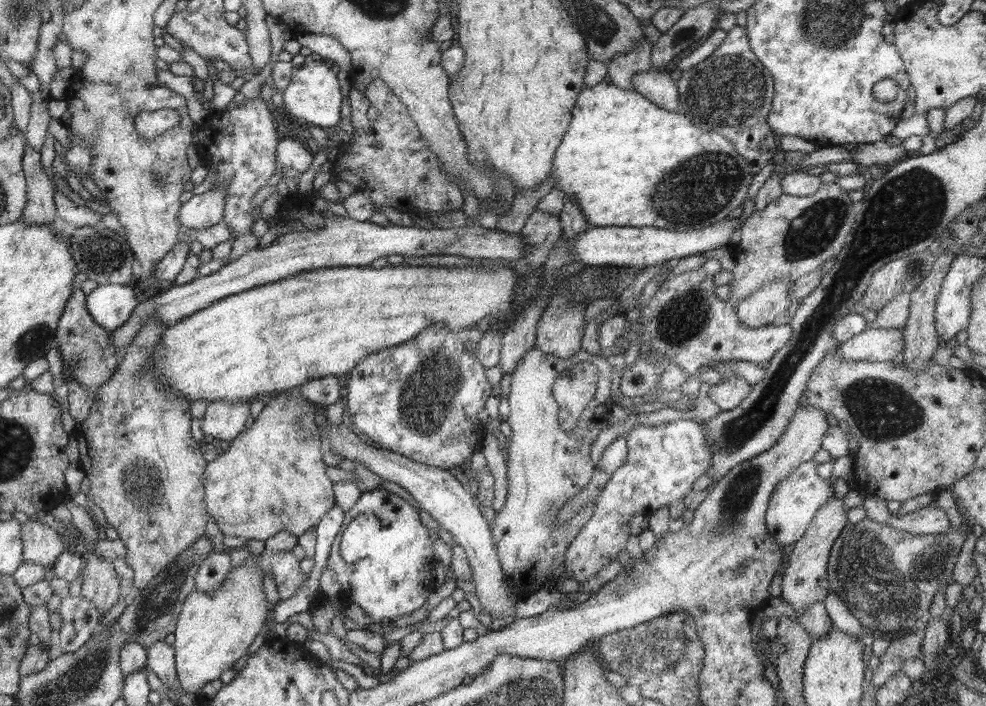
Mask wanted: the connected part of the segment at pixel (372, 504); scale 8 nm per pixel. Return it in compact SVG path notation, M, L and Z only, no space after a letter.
M374 489L371 491L361 492L358 502L345 512L342 523L345 529L354 518L364 514L372 514L380 520L380 536L374 542L372 550L368 552L365 560L349 564L344 561L340 554L340 538L342 532L336 536L332 550L327 560L328 570L334 572L337 581L340 584L339 597L348 606L356 603L370 617L372 624L381 623L381 621L392 621L399 616L410 615L415 610L424 606L424 602L428 600L428 596L434 592L434 584L432 584L432 560L434 560L434 540L428 534L428 528L424 526L424 522L420 520L420 513L416 512L414 506L410 506L406 500L402 500L400 496L386 491L386 489Z

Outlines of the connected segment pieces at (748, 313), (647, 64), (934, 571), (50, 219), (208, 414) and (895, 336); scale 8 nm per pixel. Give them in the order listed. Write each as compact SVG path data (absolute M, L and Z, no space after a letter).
M783 278L769 282L764 288L740 300L734 310L748 328L760 328L783 320L790 306L789 284L792 280Z
M645 37L632 50L612 58L612 61L606 65L612 85L620 89L634 91L632 77L636 73L646 73L652 69L652 60L650 60L652 47L653 45Z
M867 517L855 524L848 523L830 551L827 569L829 590L840 597L858 618L863 625L862 634L871 633L874 639L882 638L892 642L925 628L925 620L938 588L948 585L948 581L953 582L953 571L964 541L966 525L963 524L960 528L952 528L950 525L944 534L910 535L885 522L879 523Z
M30 146L24 149L24 174L28 186L28 204L23 211L21 220L31 224L49 224L54 222L54 184L50 171L42 171L40 152Z
M212 401L201 418L201 430L204 434L213 436L216 443L222 440L231 441L238 438L238 434L244 430L248 416L250 408L247 401Z
M866 328L837 348L843 359L876 362L900 359L903 351L903 329L882 328Z

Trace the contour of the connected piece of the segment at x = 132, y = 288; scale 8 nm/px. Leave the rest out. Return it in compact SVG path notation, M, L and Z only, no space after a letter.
M98 285L87 295L91 315L108 331L120 328L141 301L136 285Z

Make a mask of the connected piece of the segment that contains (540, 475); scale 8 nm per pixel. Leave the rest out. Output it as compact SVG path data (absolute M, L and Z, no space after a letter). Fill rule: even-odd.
M536 347L520 359L512 373L508 395L510 415L506 420L512 434L505 450L509 487L506 504L496 515L492 532L501 568L520 599L529 598L539 590L558 590L558 582L572 579L571 570L567 570L568 548L595 514L595 501L584 505L565 524L554 517L572 498L586 490L593 478L590 448L609 422L610 408L614 406L610 397L613 376L612 365L604 356L584 351L575 357L560 358ZM577 362L589 362L598 367L602 374L602 396L600 402L592 402L592 412L582 416L580 424L568 433L558 423L553 384L563 370L570 370Z

